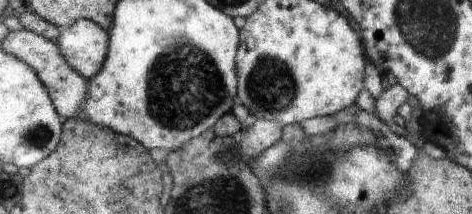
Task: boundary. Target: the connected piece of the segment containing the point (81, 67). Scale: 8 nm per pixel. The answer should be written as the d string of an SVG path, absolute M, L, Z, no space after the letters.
M84 17L62 29L56 43L70 66L88 80L102 69L110 37L99 24Z

